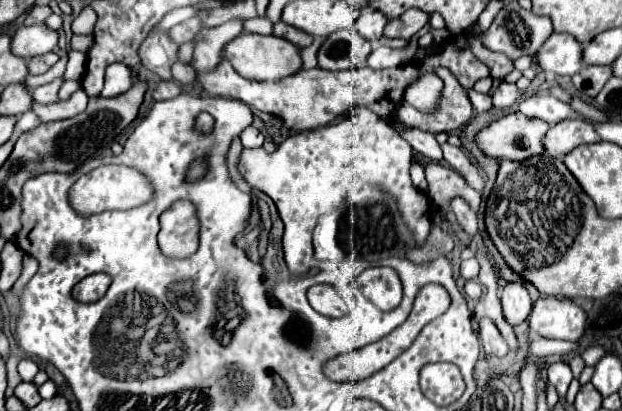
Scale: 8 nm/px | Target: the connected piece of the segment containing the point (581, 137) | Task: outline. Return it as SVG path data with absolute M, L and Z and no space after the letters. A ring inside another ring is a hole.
M560 120L544 136L544 154L562 160L576 146L592 144L598 140L600 136L592 124L582 120Z

